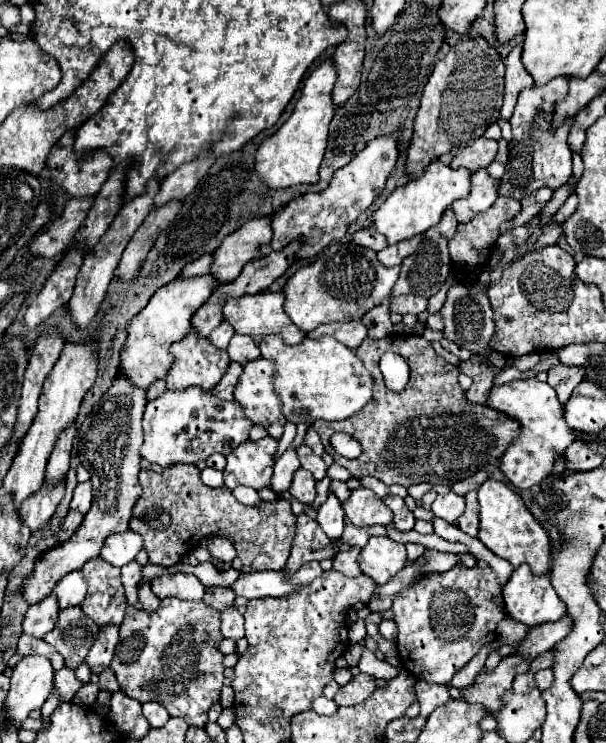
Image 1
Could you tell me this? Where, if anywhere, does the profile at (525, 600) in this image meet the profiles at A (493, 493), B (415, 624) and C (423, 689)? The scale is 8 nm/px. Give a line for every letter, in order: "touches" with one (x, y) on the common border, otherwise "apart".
A: touches (531, 570)
B: touches (502, 601)
C: apart

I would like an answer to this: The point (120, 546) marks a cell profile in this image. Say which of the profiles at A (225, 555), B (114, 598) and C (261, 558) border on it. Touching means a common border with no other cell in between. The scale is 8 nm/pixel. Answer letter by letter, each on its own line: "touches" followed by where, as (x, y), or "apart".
A: apart
B: touches (108, 563)
C: touches (139, 535)

